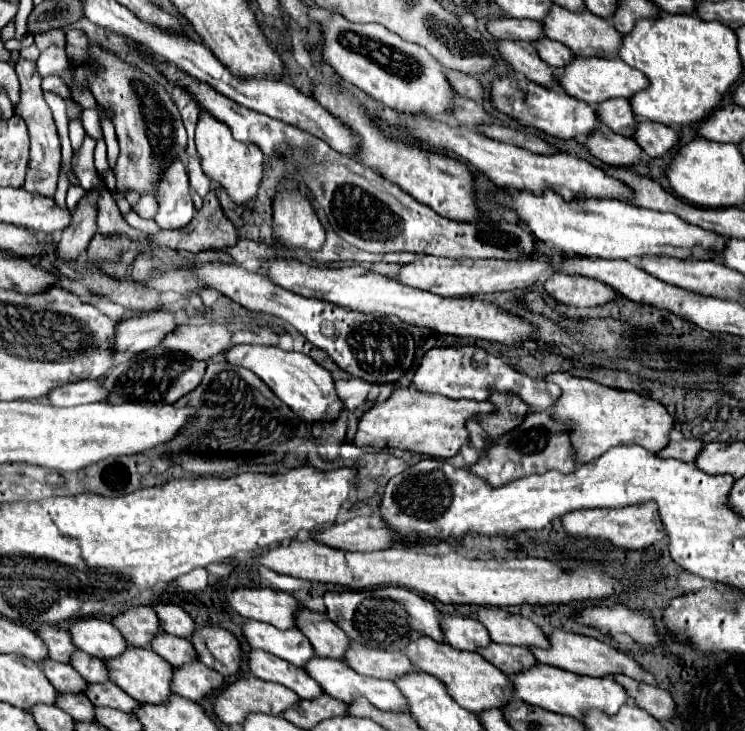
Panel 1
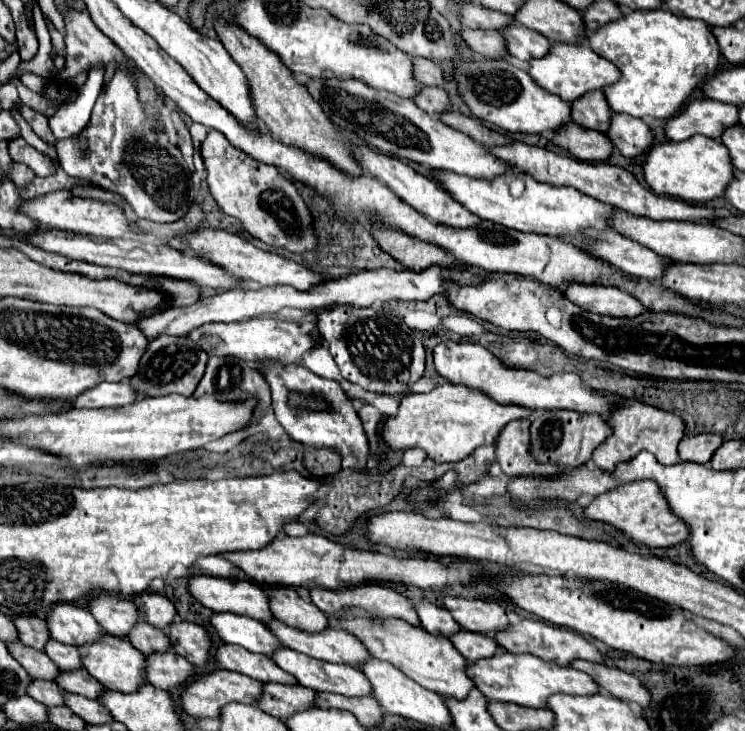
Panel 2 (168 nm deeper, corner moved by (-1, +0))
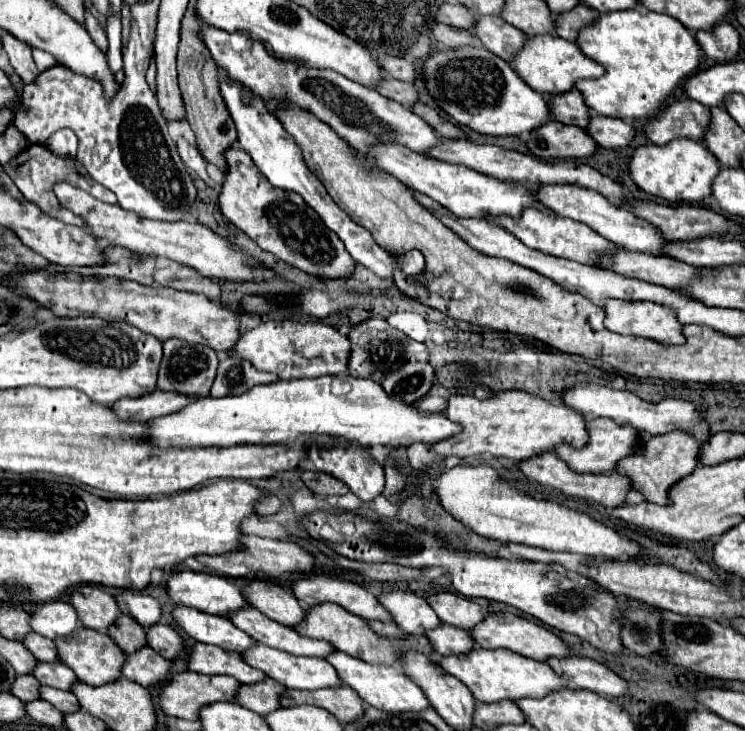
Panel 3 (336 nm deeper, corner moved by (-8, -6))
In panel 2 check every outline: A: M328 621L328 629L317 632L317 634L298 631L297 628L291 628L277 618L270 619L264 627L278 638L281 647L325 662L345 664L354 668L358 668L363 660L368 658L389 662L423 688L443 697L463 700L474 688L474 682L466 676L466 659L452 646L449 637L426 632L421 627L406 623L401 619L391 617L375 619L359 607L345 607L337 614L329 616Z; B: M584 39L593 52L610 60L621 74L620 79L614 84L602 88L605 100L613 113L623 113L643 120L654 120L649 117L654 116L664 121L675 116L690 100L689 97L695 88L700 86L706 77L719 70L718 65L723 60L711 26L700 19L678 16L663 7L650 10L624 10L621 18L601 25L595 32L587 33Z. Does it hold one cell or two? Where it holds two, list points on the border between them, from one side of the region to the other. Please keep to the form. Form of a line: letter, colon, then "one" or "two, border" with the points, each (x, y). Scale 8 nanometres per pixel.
A: two, border (328, 627), (340, 628), (351, 633), (371, 657)
B: one

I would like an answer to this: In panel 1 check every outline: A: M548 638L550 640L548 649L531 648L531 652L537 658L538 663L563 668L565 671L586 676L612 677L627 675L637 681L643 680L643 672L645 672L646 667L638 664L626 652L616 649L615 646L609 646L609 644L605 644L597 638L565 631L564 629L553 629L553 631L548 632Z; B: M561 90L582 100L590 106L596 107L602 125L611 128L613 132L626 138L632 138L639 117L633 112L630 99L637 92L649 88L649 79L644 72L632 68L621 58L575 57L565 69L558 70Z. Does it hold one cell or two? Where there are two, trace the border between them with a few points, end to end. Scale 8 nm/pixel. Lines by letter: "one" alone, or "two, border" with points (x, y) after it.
A: one
B: two, border (629, 99), (626, 97), (613, 97), (605, 99), (596, 107)

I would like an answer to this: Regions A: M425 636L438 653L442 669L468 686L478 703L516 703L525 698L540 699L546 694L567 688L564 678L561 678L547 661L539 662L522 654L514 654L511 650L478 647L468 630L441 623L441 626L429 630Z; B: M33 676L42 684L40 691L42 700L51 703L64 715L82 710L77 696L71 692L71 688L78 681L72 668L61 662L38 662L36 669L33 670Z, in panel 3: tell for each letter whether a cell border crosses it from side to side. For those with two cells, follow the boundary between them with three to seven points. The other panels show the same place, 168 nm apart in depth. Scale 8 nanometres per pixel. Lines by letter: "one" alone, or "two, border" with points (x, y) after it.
A: two, border (477, 646), (464, 654), (442, 655), (439, 657)
B: two, border (42, 686), (47, 685), (70, 691)

